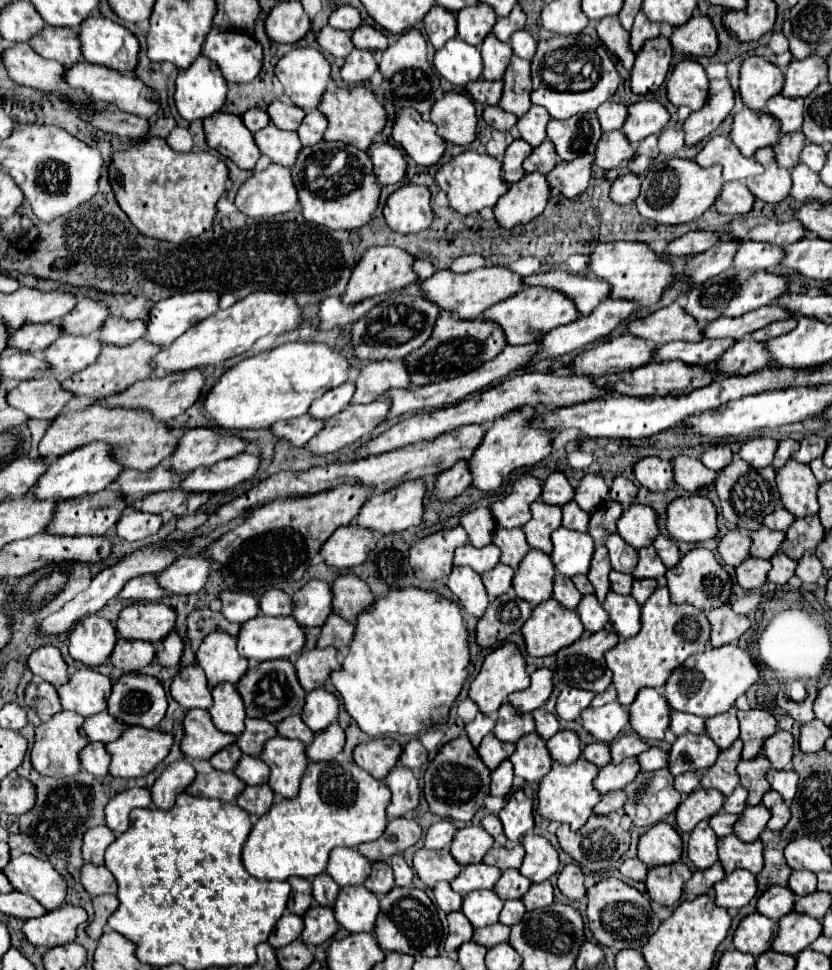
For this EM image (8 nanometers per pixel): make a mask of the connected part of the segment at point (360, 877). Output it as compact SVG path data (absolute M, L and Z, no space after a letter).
M333 849L327 873L341 887L361 885L371 873L371 861L365 859L357 849Z

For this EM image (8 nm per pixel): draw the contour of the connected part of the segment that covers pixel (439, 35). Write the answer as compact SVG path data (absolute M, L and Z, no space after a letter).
M435 5L427 17L423 17L423 25L427 31L427 37L435 49L441 49L449 39L457 35L457 21L455 15L439 5Z

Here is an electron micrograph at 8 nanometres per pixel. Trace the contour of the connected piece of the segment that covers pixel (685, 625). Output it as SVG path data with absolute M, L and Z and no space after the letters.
M659 583L655 593L641 605L641 631L631 637L631 639L623 639L619 641L613 649L609 649L605 653L605 661L607 661L607 667L613 671L613 685L617 689L617 699L621 705L629 707L637 695L639 689L643 687L663 687L667 677L671 675L671 671L681 665L689 655L695 655L695 653L703 653L703 649L709 647L709 621L705 617L705 613L701 609L695 609L693 605L675 605L671 603L669 599L669 591L667 591L667 585L665 583Z

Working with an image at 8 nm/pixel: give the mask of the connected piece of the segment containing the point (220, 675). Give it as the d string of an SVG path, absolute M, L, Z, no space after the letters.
M209 633L201 641L195 657L211 687L221 681L237 683L249 667L247 659L237 653L237 637L227 633Z

